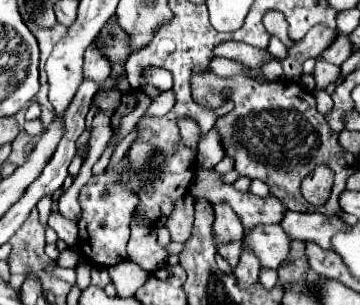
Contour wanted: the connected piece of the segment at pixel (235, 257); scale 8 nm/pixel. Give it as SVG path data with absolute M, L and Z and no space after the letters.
M229 242L229 244L223 244L217 252L231 264L231 268L235 268L237 262L239 262L239 256L241 256L241 242Z

